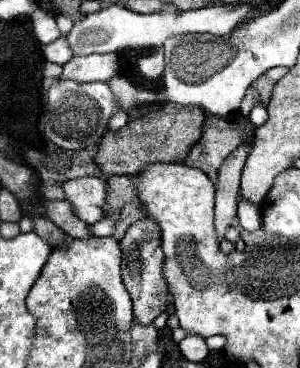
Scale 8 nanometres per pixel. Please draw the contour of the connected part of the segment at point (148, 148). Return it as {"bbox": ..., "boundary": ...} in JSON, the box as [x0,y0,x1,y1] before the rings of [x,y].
{"bbox":[96,104,206,174],"boundary":[[[178,104],[156,106],[154,112],[132,116],[120,132],[108,130],[98,146],[96,162],[104,174],[138,174],[150,164],[182,164],[190,148],[200,140],[206,114],[200,108],[182,108]]]}

